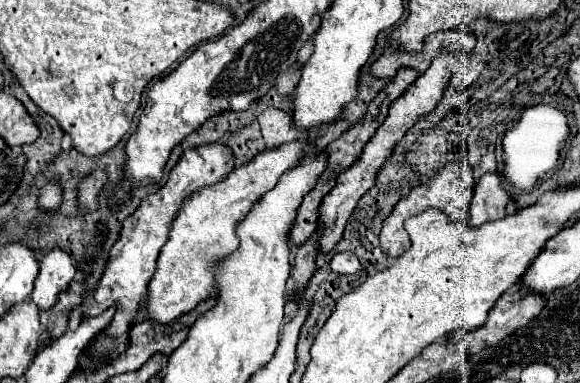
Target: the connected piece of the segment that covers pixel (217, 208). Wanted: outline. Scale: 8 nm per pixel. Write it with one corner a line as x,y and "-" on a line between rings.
293,141
271,151
263,151
255,155
255,159
249,161
247,165
235,167
223,181
207,185
191,193
191,197
187,197
187,201
175,215
175,221
171,223
169,239
163,245
161,255
157,259
157,271
147,285
147,301
143,309
147,311
147,317
151,321
161,325
171,323
179,315
195,309
201,301
205,301
211,295
213,291
211,271
215,261
235,251
235,247
239,245
235,225
251,211
253,203
261,195
265,195
269,189
275,187
275,183
287,169
297,165
305,149
307,145
303,141

